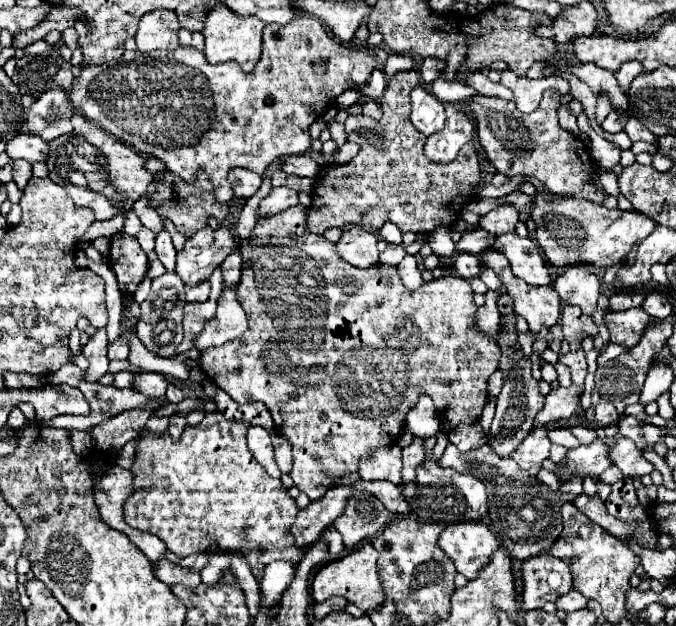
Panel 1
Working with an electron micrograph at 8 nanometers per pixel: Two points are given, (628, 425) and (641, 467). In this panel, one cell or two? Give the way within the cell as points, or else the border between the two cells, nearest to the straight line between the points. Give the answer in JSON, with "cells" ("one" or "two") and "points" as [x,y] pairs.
{"cells":"two","points":[[619,434],[621,436],[626,436],[628,439],[631,439],[637,445],[638,451],[642,451]]}

